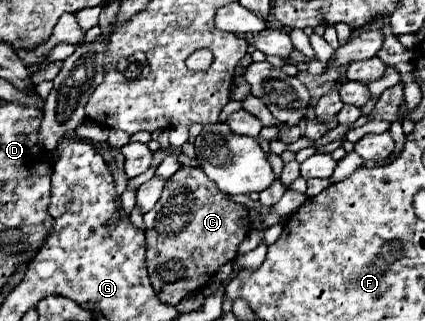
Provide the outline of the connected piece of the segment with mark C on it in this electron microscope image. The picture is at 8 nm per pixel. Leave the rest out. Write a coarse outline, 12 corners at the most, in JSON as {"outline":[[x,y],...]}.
{"outline":[[181,167],[145,213],[147,271],[177,305],[211,283],[249,211]]}

